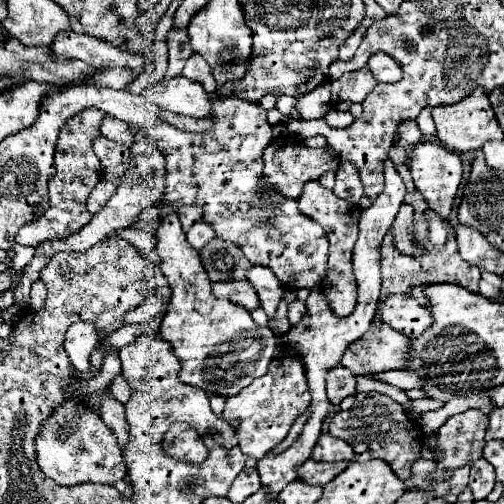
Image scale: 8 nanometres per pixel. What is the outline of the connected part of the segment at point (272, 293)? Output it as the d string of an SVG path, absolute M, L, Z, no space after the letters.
M253 266L249 270L249 280L255 286L255 290L259 292L263 310L267 312L269 318L273 318L286 287L279 282L277 276L273 276L273 270L265 268L265 266Z

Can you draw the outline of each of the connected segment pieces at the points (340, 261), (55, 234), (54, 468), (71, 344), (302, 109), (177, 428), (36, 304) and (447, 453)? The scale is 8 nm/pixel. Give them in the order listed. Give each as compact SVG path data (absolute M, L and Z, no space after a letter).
M311 180L305 184L303 194L299 196L299 210L305 216L311 216L315 222L319 222L327 234L329 240L329 266L327 276L321 282L321 290L329 302L329 308L337 316L349 316L357 304L357 284L352 267L352 250L357 240L357 210L359 208L347 208L343 210L343 202L333 194L333 190L319 184L319 180Z
M85 108L83 112L75 114L71 120L65 122L65 126L59 132L59 142L55 148L55 176L49 178L49 208L45 210L43 216L37 220L27 222L25 226L19 228L15 242L25 244L25 246L39 246L45 240L61 240L67 238L69 234L81 230L89 220L91 214L85 206L85 200L89 192L97 186L101 180L101 164L95 158L91 150L93 138L99 134L99 122L103 120L105 114L101 114L97 108Z
M65 400L43 420L35 438L35 452L41 472L63 486L77 486L83 482L115 484L127 476L115 432L93 408L83 406L77 400Z
M75 322L69 327L65 335L65 351L77 370L89 370L89 358L91 352L99 346L99 340L101 334L93 322Z
M329 80L319 84L313 92L297 98L297 106L299 116L303 120L313 120L313 118L321 118L329 108Z
M175 422L165 432L165 438L161 442L161 448L165 448L165 454L169 454L175 460L189 462L193 466L203 464L209 456L209 448L203 442L203 436L197 434L187 422Z
M37 280L37 284L33 284L33 288L31 288L31 308L41 310L45 306L45 298L47 298L45 284L41 280Z
M465 410L447 418L447 422L437 430L439 442L435 448L435 462L439 468L429 478L433 482L445 480L451 470L479 460L483 456L487 424L489 418L481 410Z

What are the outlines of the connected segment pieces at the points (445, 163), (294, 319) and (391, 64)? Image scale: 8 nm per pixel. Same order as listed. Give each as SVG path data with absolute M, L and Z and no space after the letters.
M421 142L411 152L409 170L411 170L411 176L413 176L417 190L423 194L429 208L433 208L443 220L447 220L451 214L451 208L453 208L455 194L457 194L459 184L461 184L461 178L463 178L463 166L461 166L459 156L441 148L435 142Z
M295 300L295 302L291 302L291 304L289 304L287 318L289 318L291 326L295 326L295 324L297 324L297 322L303 318L303 314L305 314L305 302L299 302L299 300Z
M385 52L373 54L373 56L369 58L367 66L369 66L369 70L373 72L373 76L375 76L377 82L397 82L397 80L401 80L401 76L403 76L403 74L401 74L401 66L399 66L391 56L387 56Z

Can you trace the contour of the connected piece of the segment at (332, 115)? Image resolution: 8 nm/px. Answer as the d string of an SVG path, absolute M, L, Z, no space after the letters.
M331 110L323 116L323 120L331 126L331 128L345 128L353 122L351 112L339 112L339 110Z

